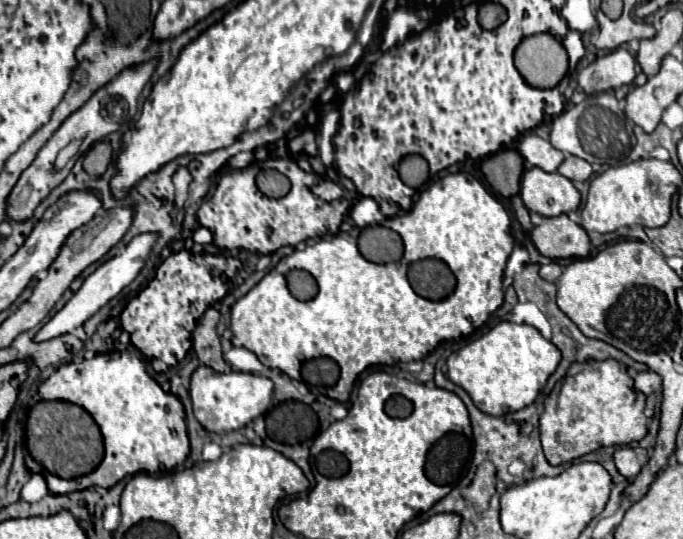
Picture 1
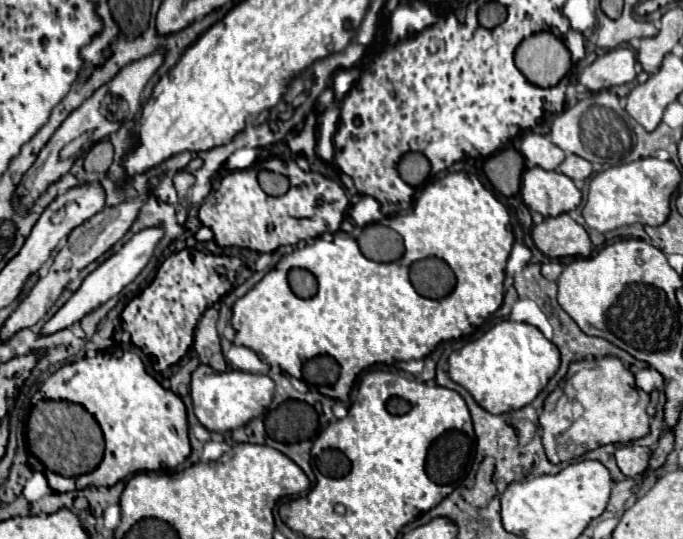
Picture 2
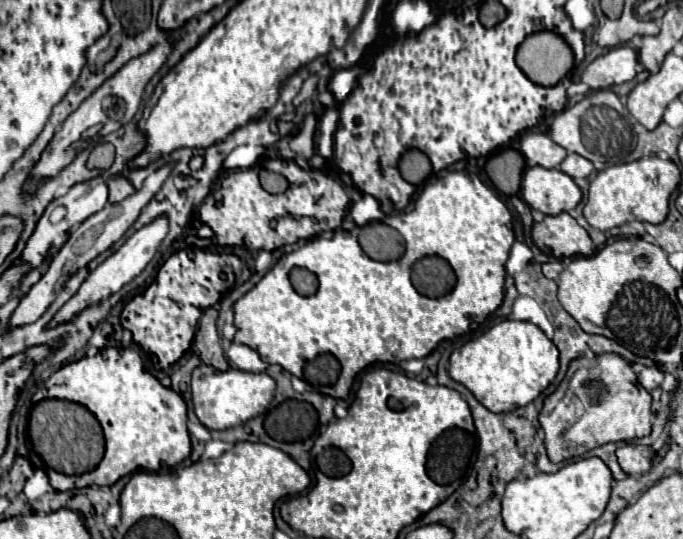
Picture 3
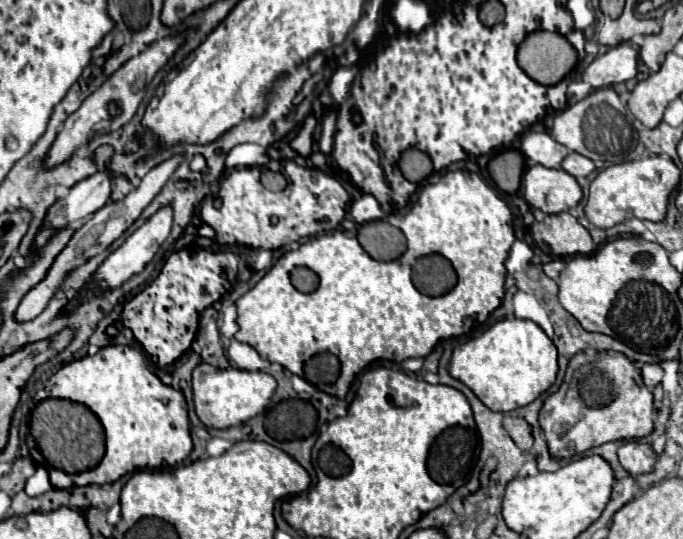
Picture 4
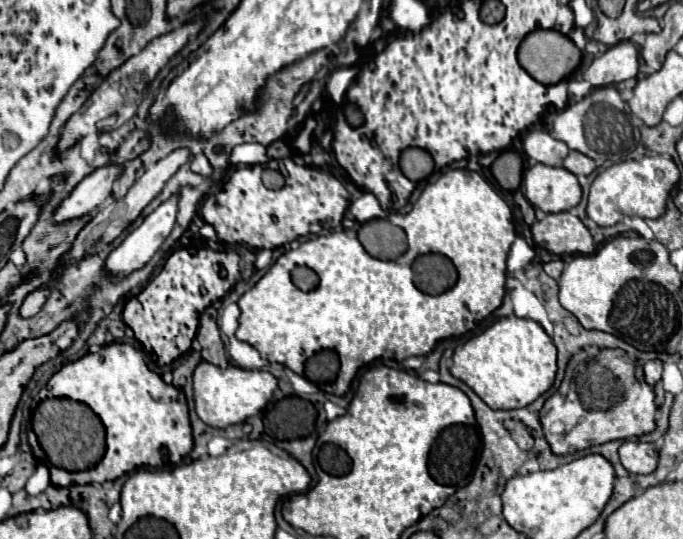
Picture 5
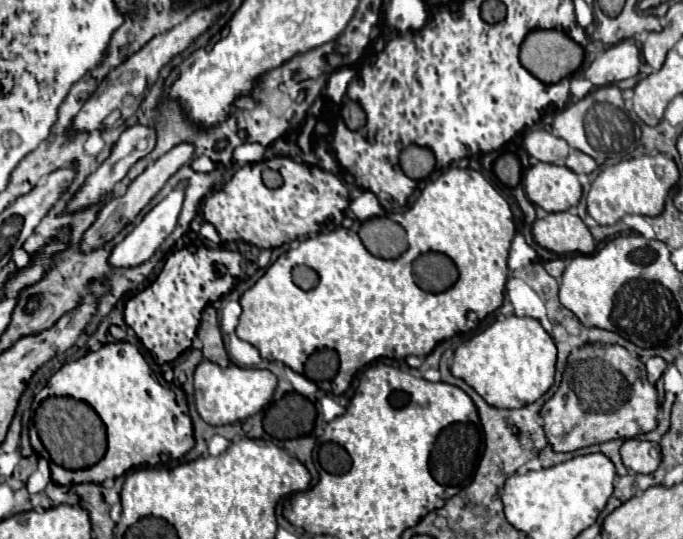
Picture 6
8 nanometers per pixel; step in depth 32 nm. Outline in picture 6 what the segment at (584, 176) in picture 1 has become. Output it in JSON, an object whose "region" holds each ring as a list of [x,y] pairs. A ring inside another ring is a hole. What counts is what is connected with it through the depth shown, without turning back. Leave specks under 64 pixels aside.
{"region":[[[572,150],[570,156],[566,158],[566,166],[572,168],[576,174],[590,174],[592,170],[596,170],[596,160],[590,158],[588,154],[580,152],[580,150]]]}

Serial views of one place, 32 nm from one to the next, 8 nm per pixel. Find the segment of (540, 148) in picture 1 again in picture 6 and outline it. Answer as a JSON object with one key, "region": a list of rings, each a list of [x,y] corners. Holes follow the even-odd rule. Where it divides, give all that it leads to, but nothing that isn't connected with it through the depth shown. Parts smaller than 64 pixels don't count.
{"region":[[[532,130],[524,138],[526,152],[538,160],[548,164],[564,164],[566,156],[570,152],[570,146],[566,140],[546,132],[546,130]]]}

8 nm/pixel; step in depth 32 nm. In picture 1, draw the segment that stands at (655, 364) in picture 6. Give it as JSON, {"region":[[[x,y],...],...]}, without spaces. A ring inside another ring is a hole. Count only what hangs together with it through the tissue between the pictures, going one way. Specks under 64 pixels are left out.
{"region":[[[652,370],[638,372],[638,376],[634,378],[634,382],[636,382],[636,384],[634,384],[636,390],[644,392],[646,396],[652,394],[652,392],[660,392],[660,390],[662,390],[662,380],[660,380],[660,376],[658,376],[656,372],[652,372]]]}

